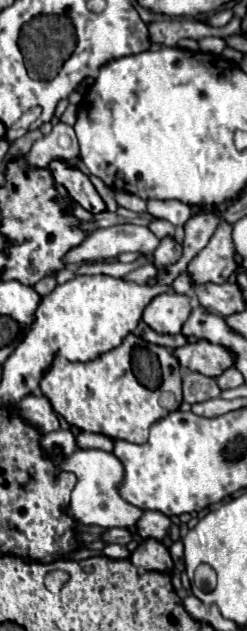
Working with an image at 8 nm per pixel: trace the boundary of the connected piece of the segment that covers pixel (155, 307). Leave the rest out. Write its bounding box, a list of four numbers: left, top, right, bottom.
[142,294,192,334]

